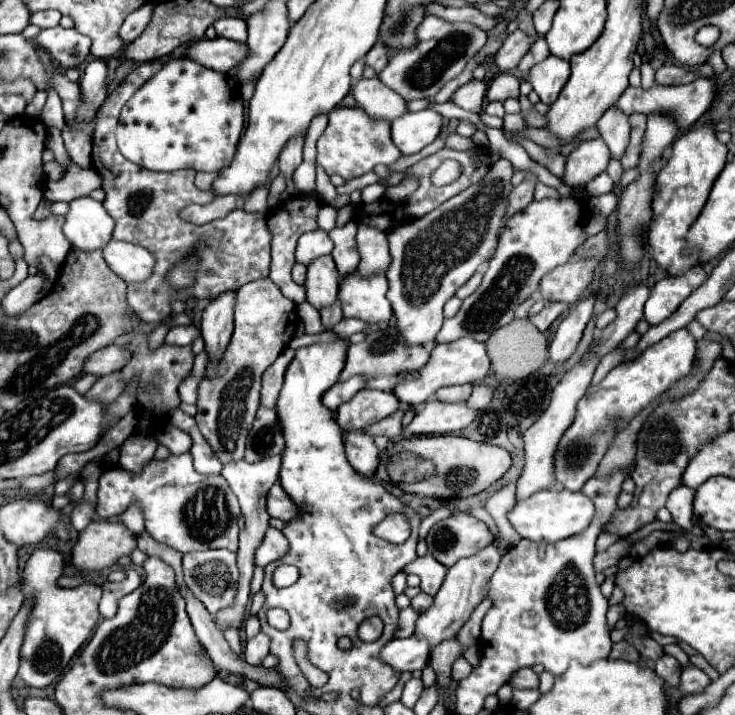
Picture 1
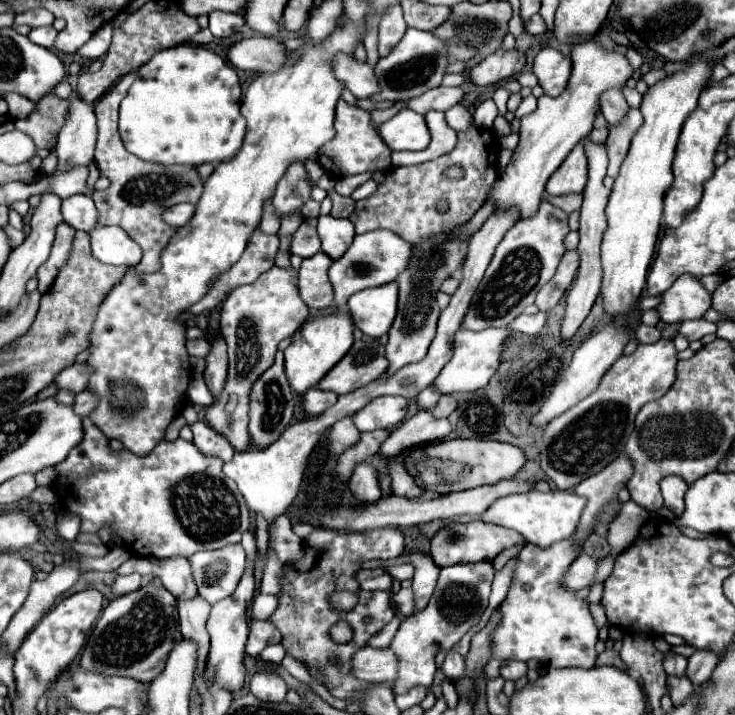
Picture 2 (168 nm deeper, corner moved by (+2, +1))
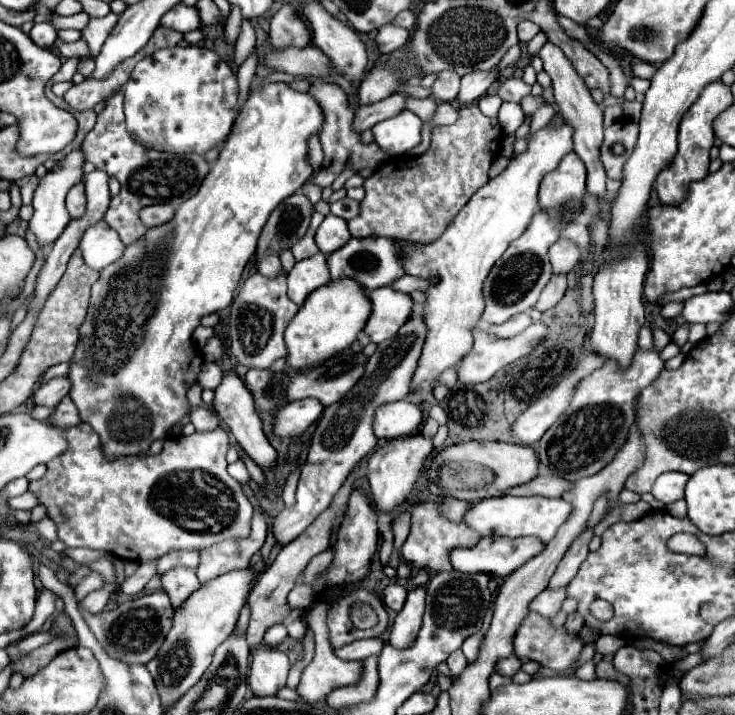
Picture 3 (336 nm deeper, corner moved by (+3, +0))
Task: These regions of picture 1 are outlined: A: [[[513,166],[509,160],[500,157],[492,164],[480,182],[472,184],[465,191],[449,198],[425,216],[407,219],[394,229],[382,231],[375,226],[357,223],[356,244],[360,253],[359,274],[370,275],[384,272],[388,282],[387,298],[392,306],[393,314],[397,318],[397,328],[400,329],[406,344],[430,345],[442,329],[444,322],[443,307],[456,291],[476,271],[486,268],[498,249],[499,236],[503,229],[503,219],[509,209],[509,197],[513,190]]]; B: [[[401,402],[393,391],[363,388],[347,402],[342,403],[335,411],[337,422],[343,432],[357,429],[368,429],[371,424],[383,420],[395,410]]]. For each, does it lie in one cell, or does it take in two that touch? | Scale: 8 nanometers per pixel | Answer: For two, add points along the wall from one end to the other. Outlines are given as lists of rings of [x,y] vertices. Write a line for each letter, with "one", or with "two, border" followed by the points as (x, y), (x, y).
A: two, border (388, 232), (386, 236), (390, 260), (385, 272)
B: one

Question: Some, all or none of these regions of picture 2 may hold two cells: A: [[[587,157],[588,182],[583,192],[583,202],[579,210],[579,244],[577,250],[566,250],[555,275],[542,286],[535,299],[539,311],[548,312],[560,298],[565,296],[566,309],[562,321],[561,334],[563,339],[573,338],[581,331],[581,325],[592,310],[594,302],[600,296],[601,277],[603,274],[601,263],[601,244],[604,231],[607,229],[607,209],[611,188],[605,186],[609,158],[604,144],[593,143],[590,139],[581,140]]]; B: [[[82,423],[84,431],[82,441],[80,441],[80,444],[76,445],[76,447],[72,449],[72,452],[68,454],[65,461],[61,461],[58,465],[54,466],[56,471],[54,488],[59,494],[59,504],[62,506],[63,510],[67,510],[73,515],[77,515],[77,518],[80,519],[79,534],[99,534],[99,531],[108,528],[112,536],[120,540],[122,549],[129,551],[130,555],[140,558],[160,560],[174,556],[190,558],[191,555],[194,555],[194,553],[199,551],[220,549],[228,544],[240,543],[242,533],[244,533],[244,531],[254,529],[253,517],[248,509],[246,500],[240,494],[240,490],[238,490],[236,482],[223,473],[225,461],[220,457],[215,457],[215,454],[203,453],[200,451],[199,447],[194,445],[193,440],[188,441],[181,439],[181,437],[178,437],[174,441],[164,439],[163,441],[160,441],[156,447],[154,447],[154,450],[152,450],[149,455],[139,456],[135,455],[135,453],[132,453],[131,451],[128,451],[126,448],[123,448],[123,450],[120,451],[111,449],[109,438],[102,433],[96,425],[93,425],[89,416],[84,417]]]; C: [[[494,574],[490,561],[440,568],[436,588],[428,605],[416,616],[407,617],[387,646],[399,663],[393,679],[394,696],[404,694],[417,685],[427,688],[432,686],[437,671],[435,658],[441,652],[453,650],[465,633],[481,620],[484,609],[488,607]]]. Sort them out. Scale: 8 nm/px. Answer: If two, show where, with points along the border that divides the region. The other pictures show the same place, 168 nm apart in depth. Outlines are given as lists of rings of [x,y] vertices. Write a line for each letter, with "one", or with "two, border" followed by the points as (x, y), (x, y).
A: two, border (577, 250), (579, 264), (565, 295)
B: one
C: one

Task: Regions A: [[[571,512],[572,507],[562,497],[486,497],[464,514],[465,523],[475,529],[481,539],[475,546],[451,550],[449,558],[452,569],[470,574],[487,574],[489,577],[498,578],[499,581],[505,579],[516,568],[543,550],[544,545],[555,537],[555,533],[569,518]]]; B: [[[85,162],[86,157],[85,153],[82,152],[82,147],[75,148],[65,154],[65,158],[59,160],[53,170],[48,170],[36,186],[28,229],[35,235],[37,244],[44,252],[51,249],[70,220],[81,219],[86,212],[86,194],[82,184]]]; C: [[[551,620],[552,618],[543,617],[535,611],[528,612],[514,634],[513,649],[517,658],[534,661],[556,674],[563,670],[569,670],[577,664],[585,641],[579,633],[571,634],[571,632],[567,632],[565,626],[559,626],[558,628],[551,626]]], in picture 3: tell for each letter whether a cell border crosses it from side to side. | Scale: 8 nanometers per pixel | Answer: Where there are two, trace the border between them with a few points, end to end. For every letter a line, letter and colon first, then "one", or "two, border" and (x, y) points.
A: two, border (481, 537), (534, 536), (544, 544)
B: two, border (81, 183), (76, 183), (65, 197), (65, 209), (72, 218)
C: one

